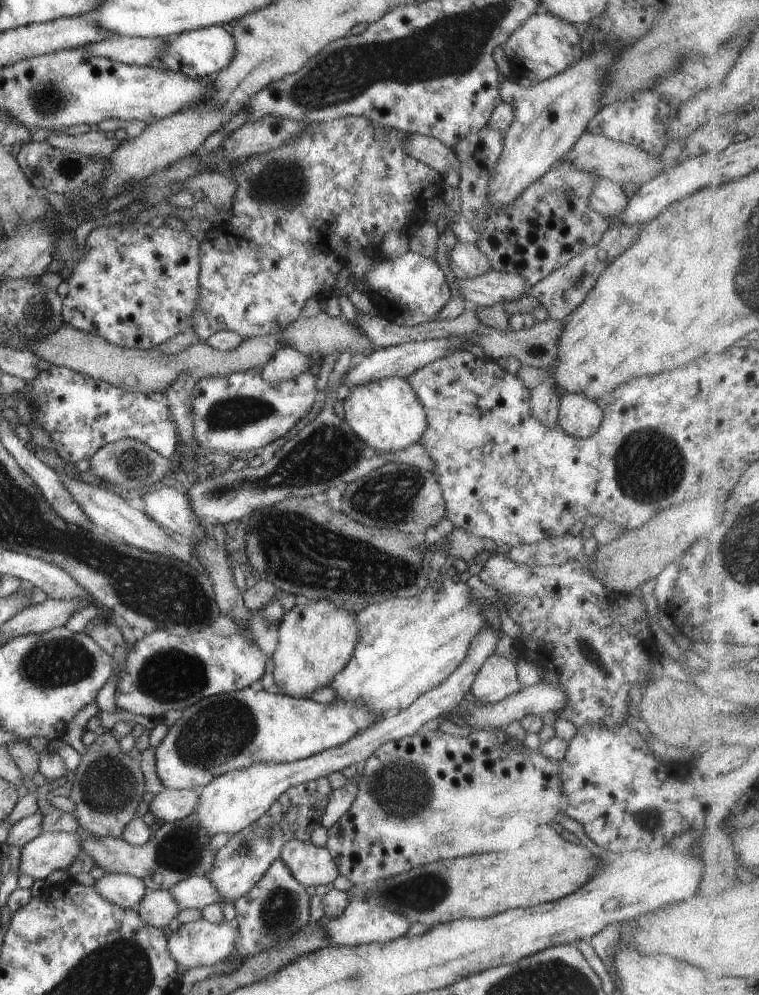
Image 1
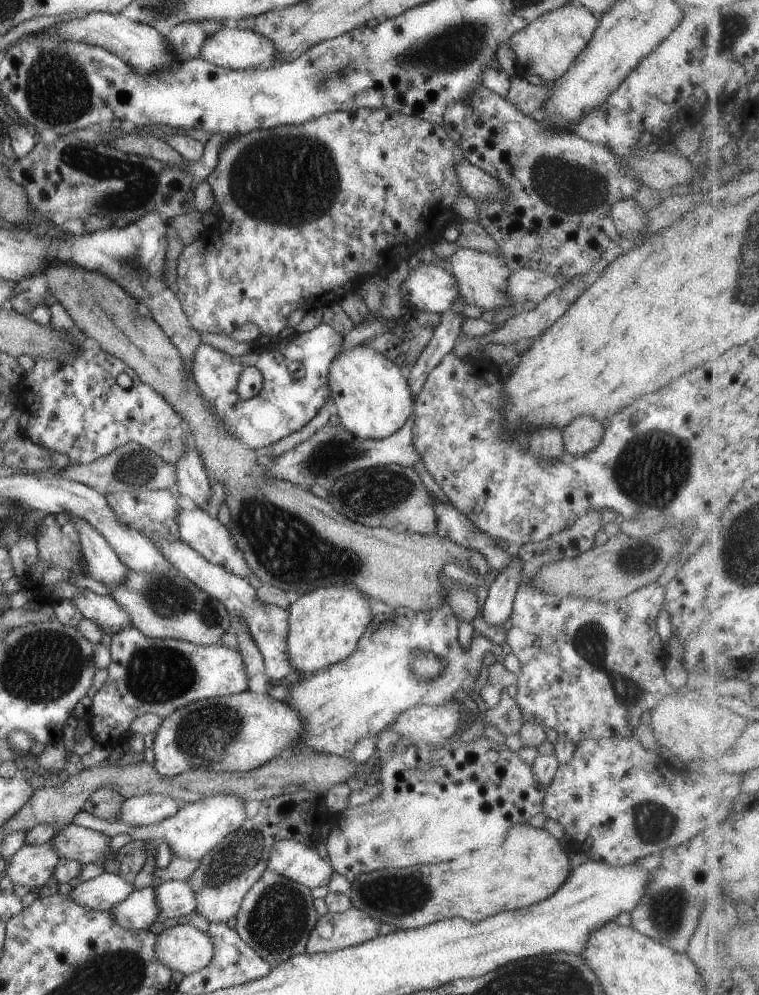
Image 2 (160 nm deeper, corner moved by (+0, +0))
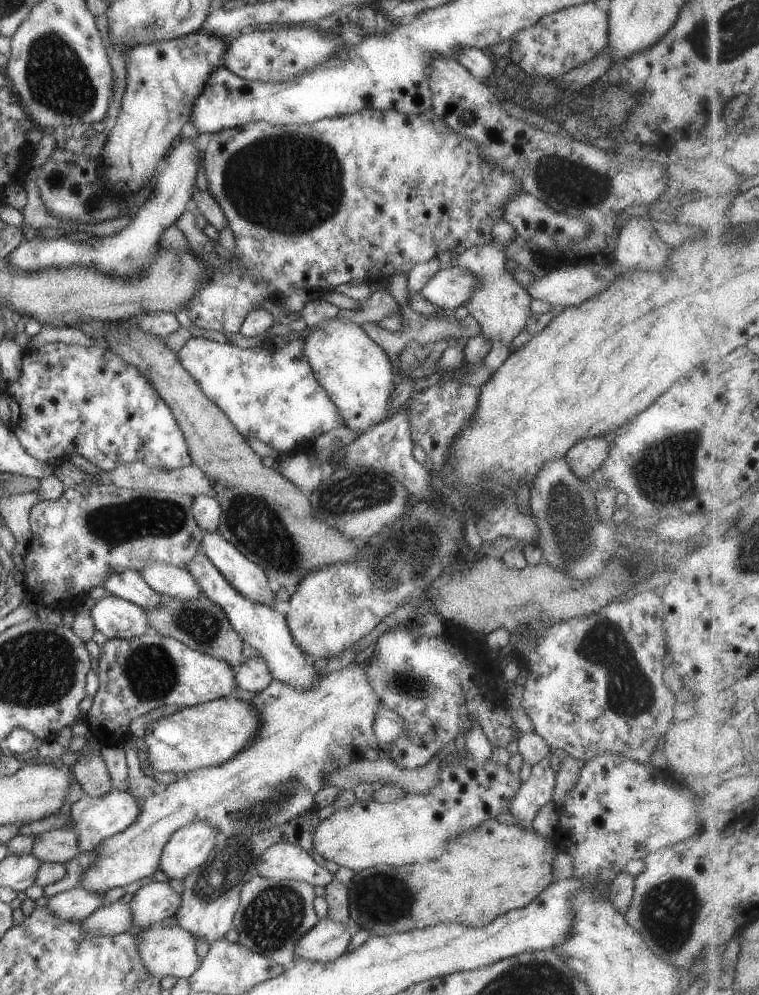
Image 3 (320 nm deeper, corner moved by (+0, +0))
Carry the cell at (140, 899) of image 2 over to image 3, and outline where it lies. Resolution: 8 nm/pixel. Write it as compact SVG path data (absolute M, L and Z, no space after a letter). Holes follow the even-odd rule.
M122 900L97 908L94 913L82 919L81 929L91 936L114 936L127 933L133 926L132 900L124 903Z

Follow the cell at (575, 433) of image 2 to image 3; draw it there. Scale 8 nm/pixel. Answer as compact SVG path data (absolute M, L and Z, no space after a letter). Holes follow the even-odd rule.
M589 436L571 444L571 448L563 454L563 459L577 479L587 478L605 460L607 450L608 444L601 436Z

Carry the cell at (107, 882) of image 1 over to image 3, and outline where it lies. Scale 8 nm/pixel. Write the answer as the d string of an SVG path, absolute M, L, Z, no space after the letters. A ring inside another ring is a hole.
M77 886L49 897L46 906L57 918L80 922L101 907L104 895L103 892L87 892Z

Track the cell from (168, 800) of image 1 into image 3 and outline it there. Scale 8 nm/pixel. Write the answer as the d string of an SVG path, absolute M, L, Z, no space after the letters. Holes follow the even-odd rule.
M111 789L99 798L82 795L71 806L71 812L69 812L73 823L75 823L75 830L77 830L77 846L79 846L80 853L89 852L104 839L106 840L108 837L122 832L127 826L131 826L133 820L138 818L139 812L141 812L141 808L139 808L138 798L131 796L127 791L118 792Z

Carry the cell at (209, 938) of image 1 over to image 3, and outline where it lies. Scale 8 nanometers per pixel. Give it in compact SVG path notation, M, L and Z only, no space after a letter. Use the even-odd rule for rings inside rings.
M154 925L135 935L134 938L139 959L151 976L159 978L172 976L177 979L185 979L189 978L200 964L201 958L197 956L196 939L191 932L183 930L179 925L171 926L171 928Z

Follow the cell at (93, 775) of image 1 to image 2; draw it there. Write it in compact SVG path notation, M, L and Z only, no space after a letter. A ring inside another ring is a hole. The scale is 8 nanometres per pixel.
M99 786L85 802L81 811L91 814L93 818L99 818L103 822L117 821L117 812L121 808L125 798L119 793L115 792L109 786Z

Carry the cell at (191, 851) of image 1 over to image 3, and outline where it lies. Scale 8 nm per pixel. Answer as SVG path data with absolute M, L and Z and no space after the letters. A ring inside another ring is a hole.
M57 829L35 834L31 853L37 860L53 863L67 863L80 853L77 836L73 830Z

